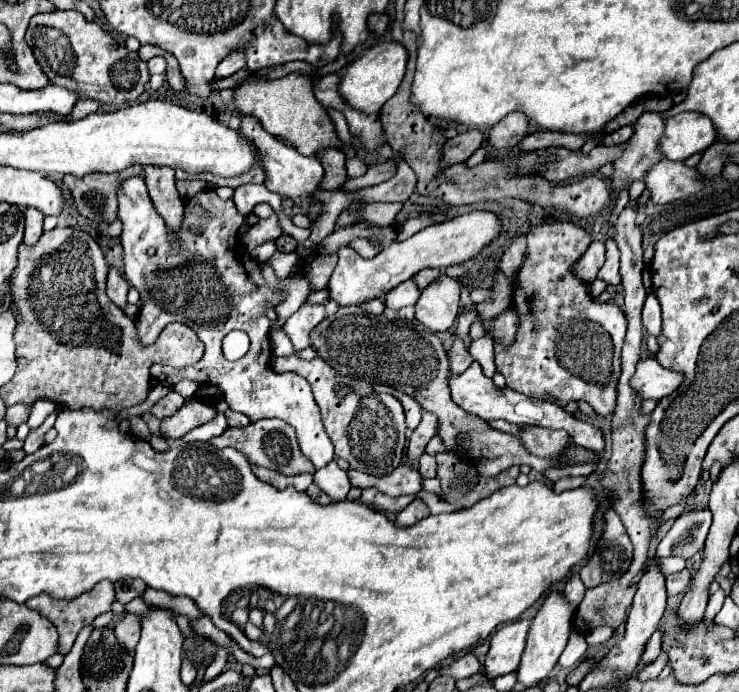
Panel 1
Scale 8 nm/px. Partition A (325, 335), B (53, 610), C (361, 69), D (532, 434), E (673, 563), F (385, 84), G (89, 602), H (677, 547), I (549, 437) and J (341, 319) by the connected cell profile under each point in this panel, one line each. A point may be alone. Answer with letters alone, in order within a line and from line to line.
A J
B G
C F
D I
E
H

